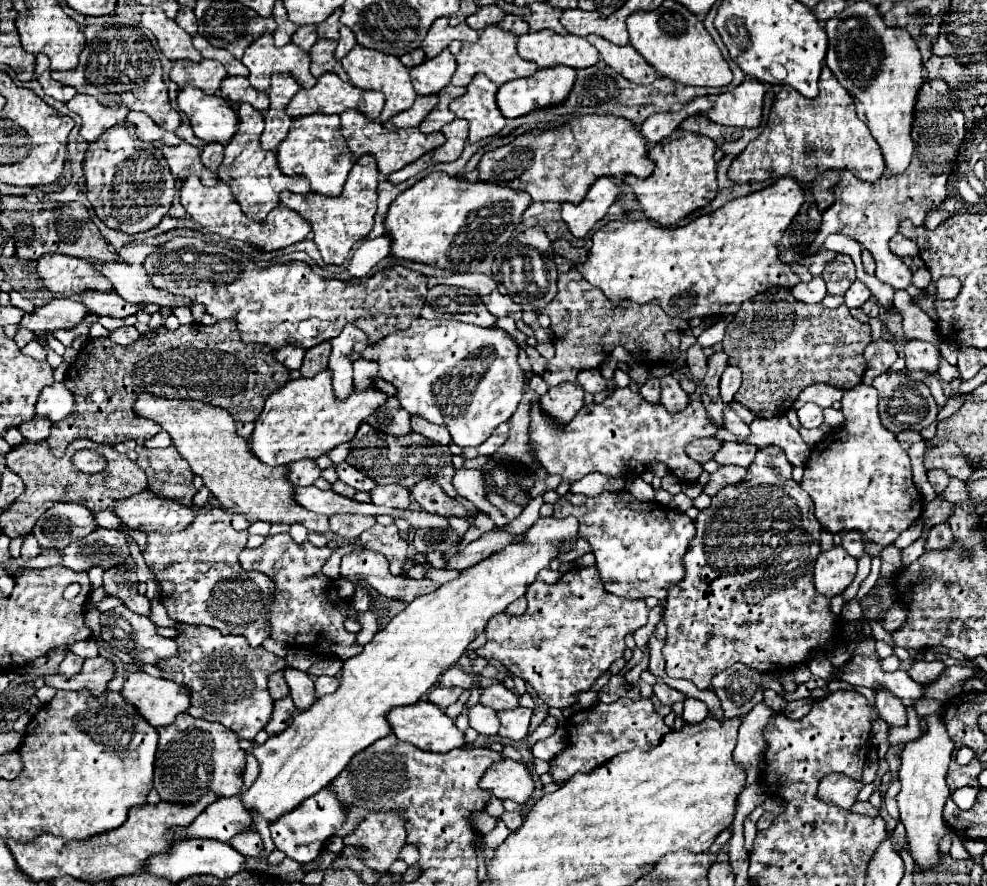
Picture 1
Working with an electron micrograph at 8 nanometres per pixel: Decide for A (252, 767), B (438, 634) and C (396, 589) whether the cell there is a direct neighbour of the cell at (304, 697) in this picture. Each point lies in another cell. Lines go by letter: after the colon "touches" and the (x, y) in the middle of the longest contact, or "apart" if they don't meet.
A: apart
B: touches (310, 707)
C: apart

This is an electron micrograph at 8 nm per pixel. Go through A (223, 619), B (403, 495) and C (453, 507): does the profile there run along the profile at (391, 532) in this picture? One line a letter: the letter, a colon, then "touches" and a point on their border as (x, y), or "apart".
A: apart
B: apart
C: apart

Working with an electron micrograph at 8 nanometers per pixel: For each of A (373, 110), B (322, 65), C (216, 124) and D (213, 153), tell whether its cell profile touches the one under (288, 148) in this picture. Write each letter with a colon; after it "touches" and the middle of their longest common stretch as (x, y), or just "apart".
A: touches (318, 112)
B: apart
C: apart
D: apart

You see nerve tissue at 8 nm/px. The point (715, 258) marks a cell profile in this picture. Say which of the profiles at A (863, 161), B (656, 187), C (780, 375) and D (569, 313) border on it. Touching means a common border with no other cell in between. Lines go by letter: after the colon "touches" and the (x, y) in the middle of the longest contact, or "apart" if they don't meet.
A: touches (794, 178)
B: touches (659, 224)
C: touches (762, 291)
D: touches (625, 298)

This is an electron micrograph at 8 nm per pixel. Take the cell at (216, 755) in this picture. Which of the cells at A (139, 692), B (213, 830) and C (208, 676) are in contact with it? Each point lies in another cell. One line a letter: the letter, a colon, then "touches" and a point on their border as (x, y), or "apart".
A: touches (172, 721)
B: touches (228, 796)
C: touches (215, 721)

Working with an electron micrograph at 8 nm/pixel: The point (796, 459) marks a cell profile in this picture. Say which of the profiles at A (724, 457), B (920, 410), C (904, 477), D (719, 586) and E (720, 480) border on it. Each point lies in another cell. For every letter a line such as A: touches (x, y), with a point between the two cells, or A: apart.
A: touches (752, 443)
B: apart
C: touches (808, 457)
D: touches (777, 447)
E: apart

